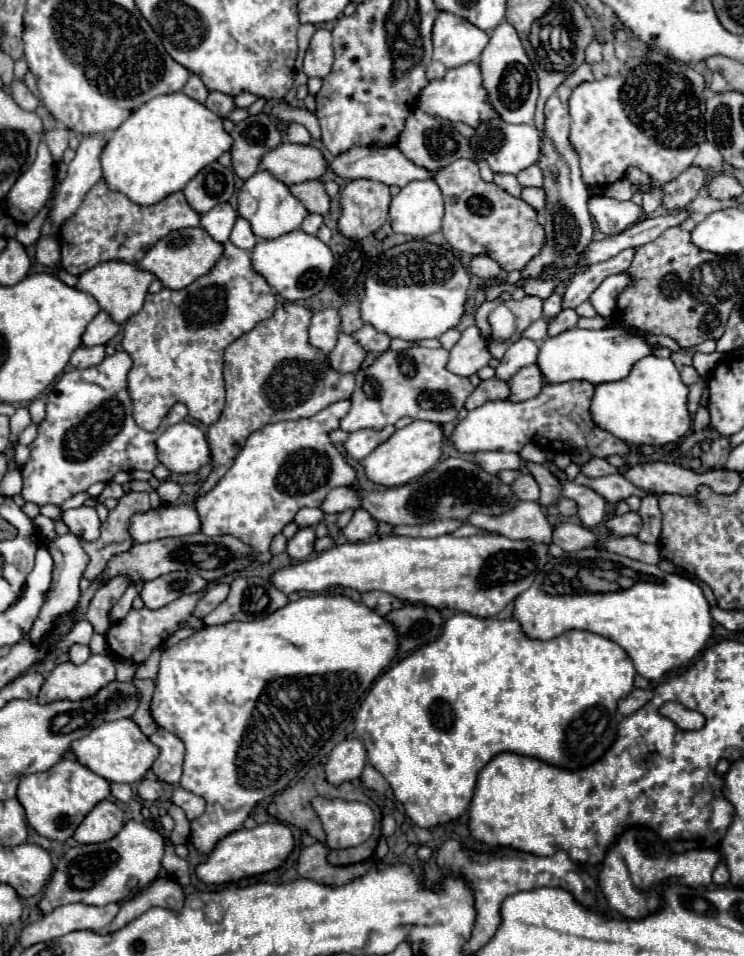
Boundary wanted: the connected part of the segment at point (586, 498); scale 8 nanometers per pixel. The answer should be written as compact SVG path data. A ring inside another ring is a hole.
M561 482L563 496L571 498L579 506L579 518L585 528L597 526L605 520L605 498L587 486L577 486L573 482Z

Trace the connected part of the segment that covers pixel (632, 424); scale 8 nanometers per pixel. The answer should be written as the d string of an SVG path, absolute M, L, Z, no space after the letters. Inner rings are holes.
M651 354L641 358L627 378L595 386L591 418L599 428L611 432L631 446L675 444L691 430L687 392L689 388L681 382L681 374L673 360Z

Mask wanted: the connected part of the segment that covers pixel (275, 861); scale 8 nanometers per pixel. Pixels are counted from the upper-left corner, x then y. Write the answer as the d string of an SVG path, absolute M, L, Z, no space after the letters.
M267 822L261 826L255 826L253 830L237 830L225 838L219 840L215 850L207 856L207 860L197 866L197 878L205 884L227 884L227 882L239 882L249 876L265 874L271 870L277 870L285 864L285 860L291 856L295 848L293 832L289 826L281 822Z

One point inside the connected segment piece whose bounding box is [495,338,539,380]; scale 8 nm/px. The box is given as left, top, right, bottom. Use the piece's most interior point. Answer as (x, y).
(524, 352)

